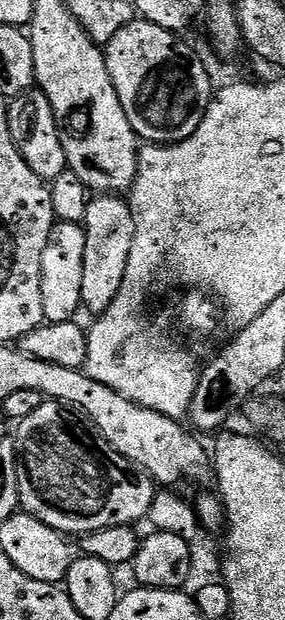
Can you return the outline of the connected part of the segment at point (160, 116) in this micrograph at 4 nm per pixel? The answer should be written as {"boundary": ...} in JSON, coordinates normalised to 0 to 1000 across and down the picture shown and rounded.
{"boundary":[[[477,31],[453,44],[425,44],[368,76],[411,160],[425,160],[467,211],[505,229],[604,234],[663,224],[740,171],[740,118],[642,63],[579,44],[551,44],[551,37]]]}

